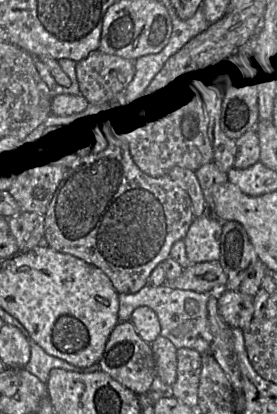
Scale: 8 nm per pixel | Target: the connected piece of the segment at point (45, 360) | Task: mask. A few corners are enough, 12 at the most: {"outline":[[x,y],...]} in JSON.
{"outline":[[32,339],[24,369],[45,385],[50,371],[60,368],[78,373],[100,370],[98,363],[78,367],[49,355]]}

